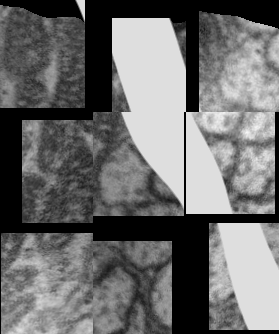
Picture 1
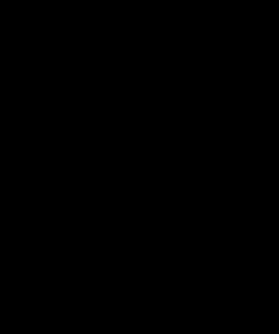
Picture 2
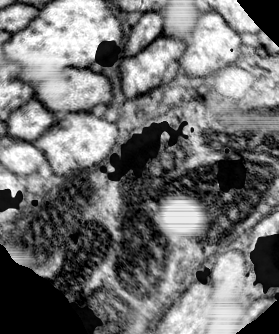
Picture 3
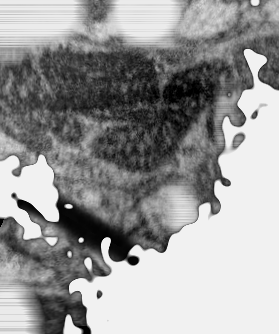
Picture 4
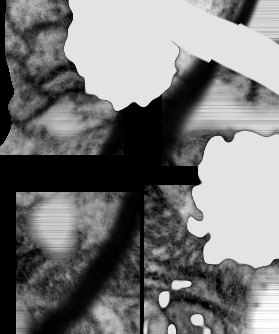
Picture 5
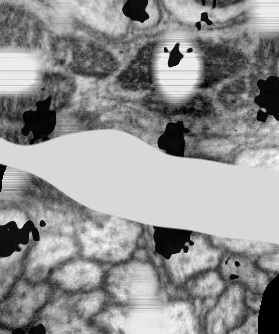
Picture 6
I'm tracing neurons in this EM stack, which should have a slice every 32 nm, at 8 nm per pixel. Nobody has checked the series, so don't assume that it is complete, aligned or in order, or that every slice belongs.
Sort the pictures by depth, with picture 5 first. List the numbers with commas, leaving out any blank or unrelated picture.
5, 1, 4, 3, 6

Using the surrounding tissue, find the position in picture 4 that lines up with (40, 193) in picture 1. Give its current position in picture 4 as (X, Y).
(145, 97)

